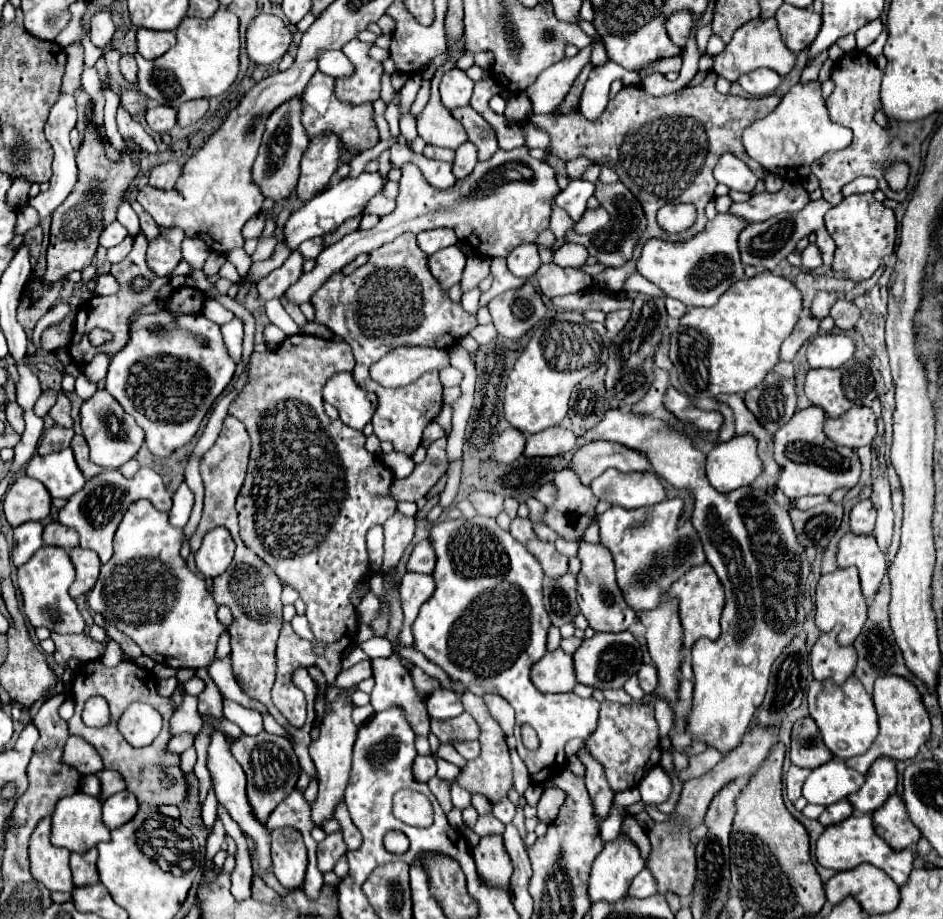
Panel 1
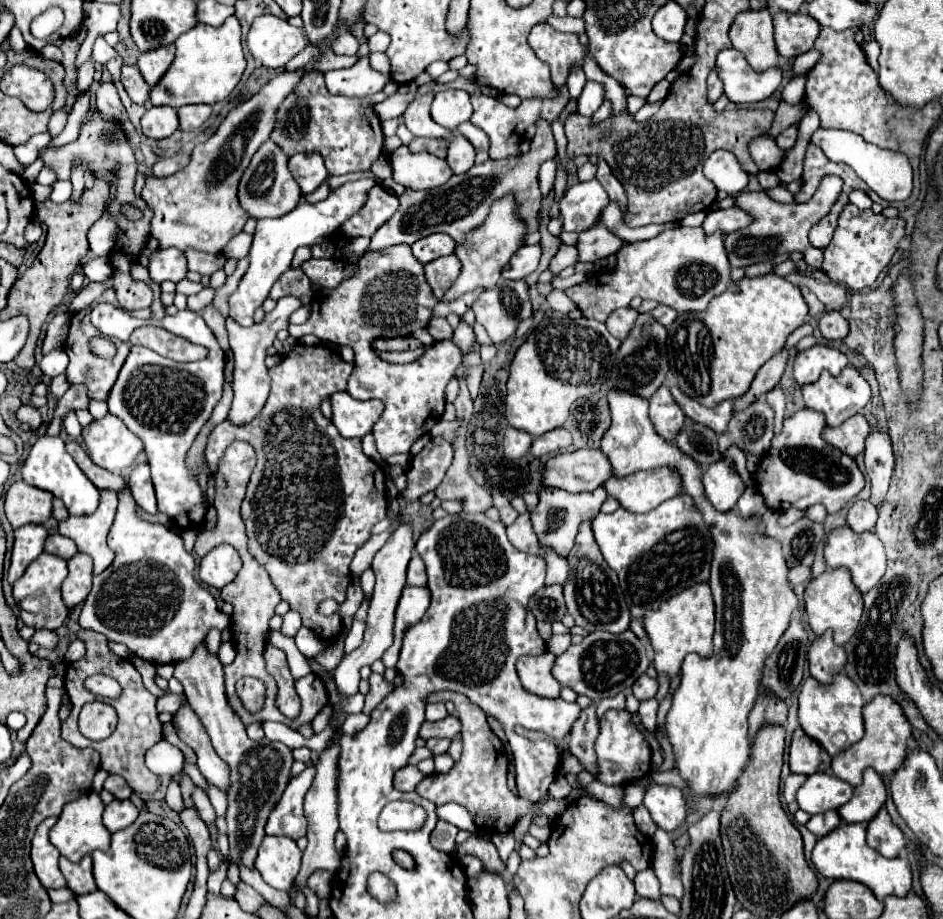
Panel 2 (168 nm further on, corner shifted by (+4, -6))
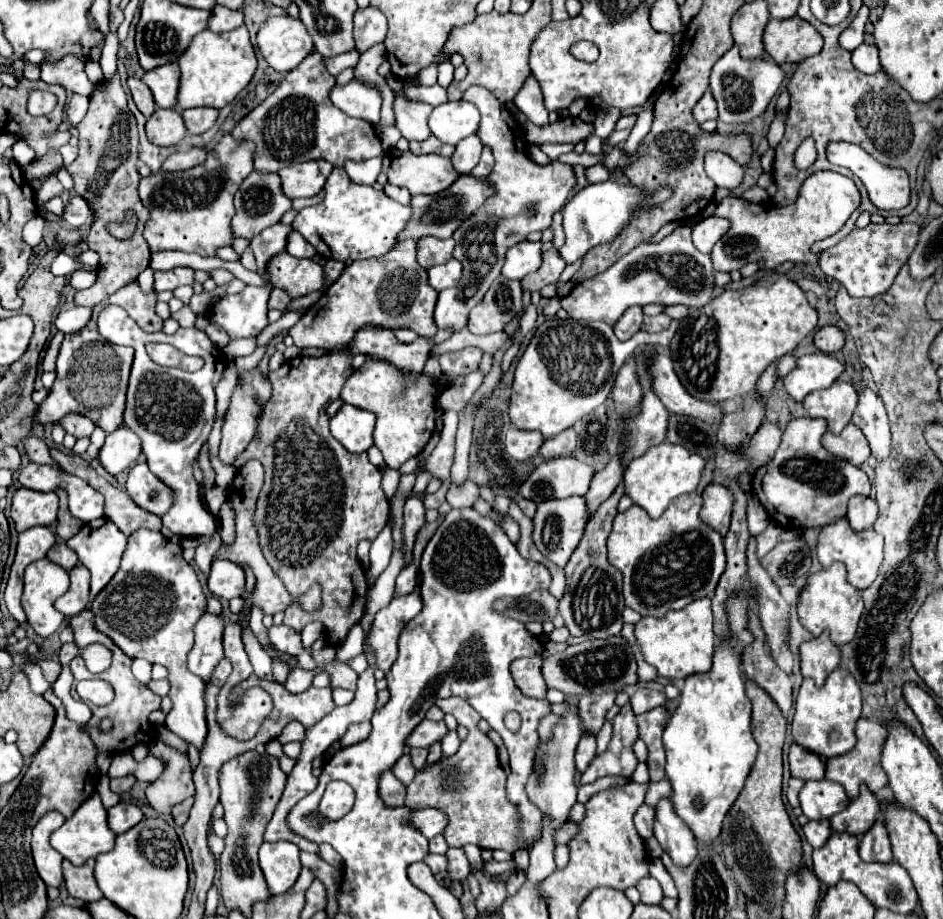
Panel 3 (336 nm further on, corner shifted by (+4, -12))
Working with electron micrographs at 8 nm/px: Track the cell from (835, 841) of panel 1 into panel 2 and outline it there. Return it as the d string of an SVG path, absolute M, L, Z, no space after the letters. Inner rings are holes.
M843 824L839 828L835 828L833 832L829 832L827 836L819 838L813 854L811 854L811 862L815 866L815 870L819 874L823 874L825 878L845 878L845 880L857 880L865 886L869 886L873 890L873 894L883 900L891 894L895 896L905 896L911 890L911 866L909 860L905 858L883 858L879 856L867 842L865 842L865 826L863 824Z

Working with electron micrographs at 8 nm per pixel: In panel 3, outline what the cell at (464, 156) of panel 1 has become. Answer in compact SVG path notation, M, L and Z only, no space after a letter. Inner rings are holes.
M473 134L473 136L469 136L469 138L465 138L465 140L461 140L461 142L457 144L457 148L455 148L453 156L451 156L451 162L453 162L453 166L455 166L461 174L469 174L469 172L477 166L479 156L481 156L481 150L483 150L483 144L481 144L481 140Z

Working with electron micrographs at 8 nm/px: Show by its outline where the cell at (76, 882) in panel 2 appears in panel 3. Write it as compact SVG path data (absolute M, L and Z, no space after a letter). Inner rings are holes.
M67 860L63 862L65 884L73 898L79 898L83 902L95 902L95 900L103 898L99 886L95 882L93 868L95 868L95 860L87 860L83 866L73 866Z

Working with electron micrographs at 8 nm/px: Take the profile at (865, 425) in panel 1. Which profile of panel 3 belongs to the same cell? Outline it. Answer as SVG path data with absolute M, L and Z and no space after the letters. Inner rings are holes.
M847 424L841 434L827 432L821 438L821 444L833 456L843 458L853 466L861 466L871 456L871 448L867 444L867 438L863 436L863 432L859 432L859 428L855 424Z

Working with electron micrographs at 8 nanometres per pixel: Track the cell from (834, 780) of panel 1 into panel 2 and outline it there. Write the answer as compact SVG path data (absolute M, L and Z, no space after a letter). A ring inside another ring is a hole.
M831 772L811 774L807 782L797 792L799 808L809 814L821 814L827 810L837 810L853 794L853 786L845 780L833 776Z

